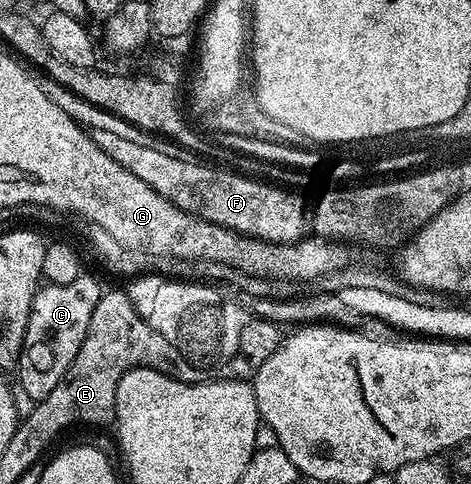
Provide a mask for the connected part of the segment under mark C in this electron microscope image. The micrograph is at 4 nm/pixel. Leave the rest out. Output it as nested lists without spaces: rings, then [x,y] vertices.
[[[81,274],[68,284],[44,283],[35,293],[17,365],[17,384],[24,387],[36,402],[46,398],[61,382],[61,378],[65,378],[73,358],[77,358],[81,350],[81,342],[85,342],[89,318],[93,318],[93,310],[103,293],[104,289],[99,288],[98,282],[87,274]]]

